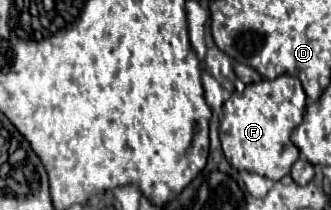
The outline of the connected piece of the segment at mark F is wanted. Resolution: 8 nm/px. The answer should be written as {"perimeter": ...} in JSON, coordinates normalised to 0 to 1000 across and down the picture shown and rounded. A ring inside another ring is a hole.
{"perimeter":[[[843,357],[813,386],[758,395],[728,443],[707,438],[674,500],[662,662],[686,767],[716,814],[752,814],[819,862],[873,833],[879,786],[903,748],[903,710],[879,681],[879,624],[909,586],[927,462],[909,395],[879,357]]]}

